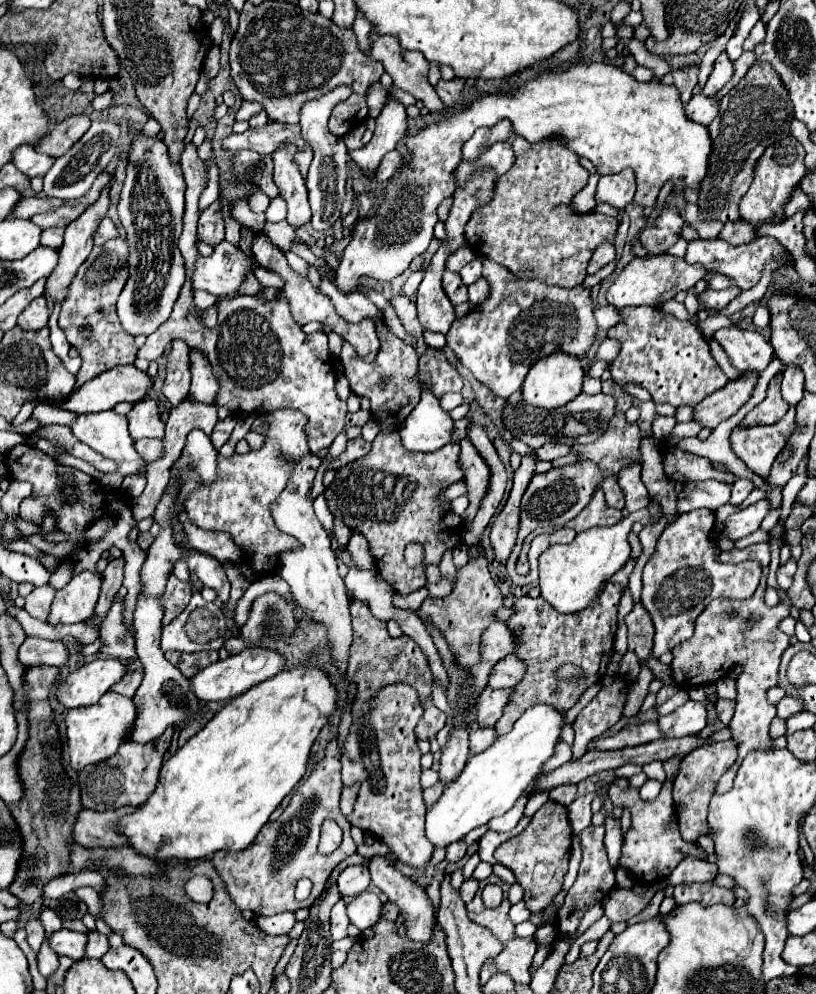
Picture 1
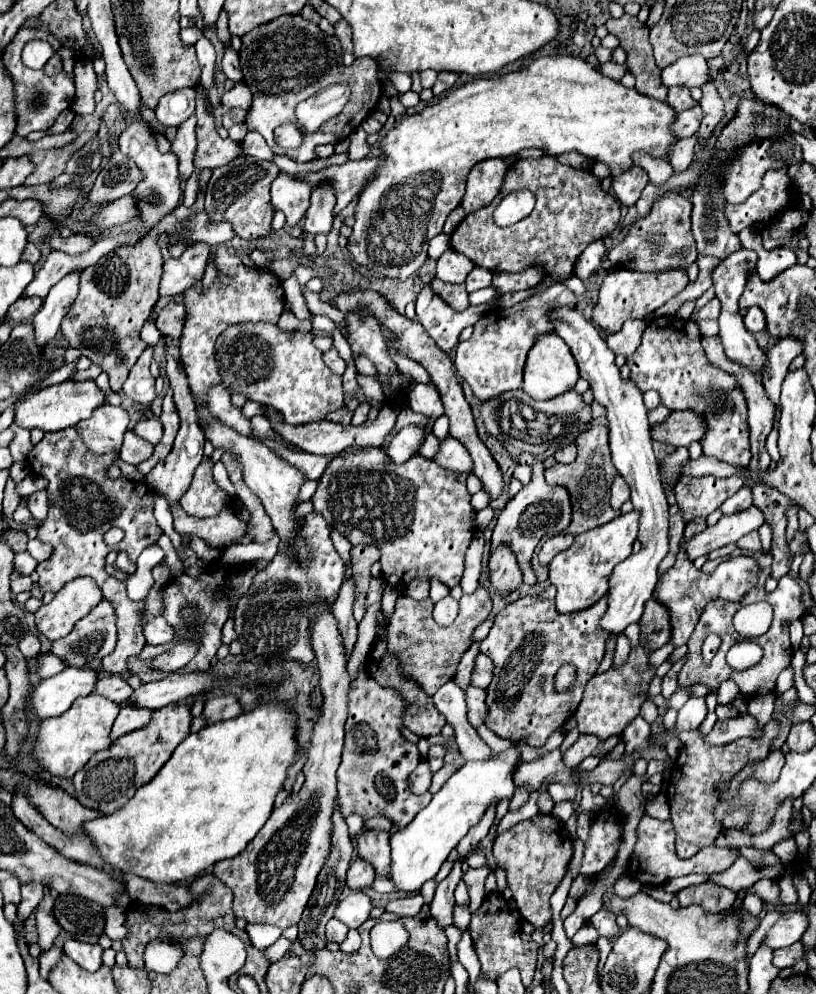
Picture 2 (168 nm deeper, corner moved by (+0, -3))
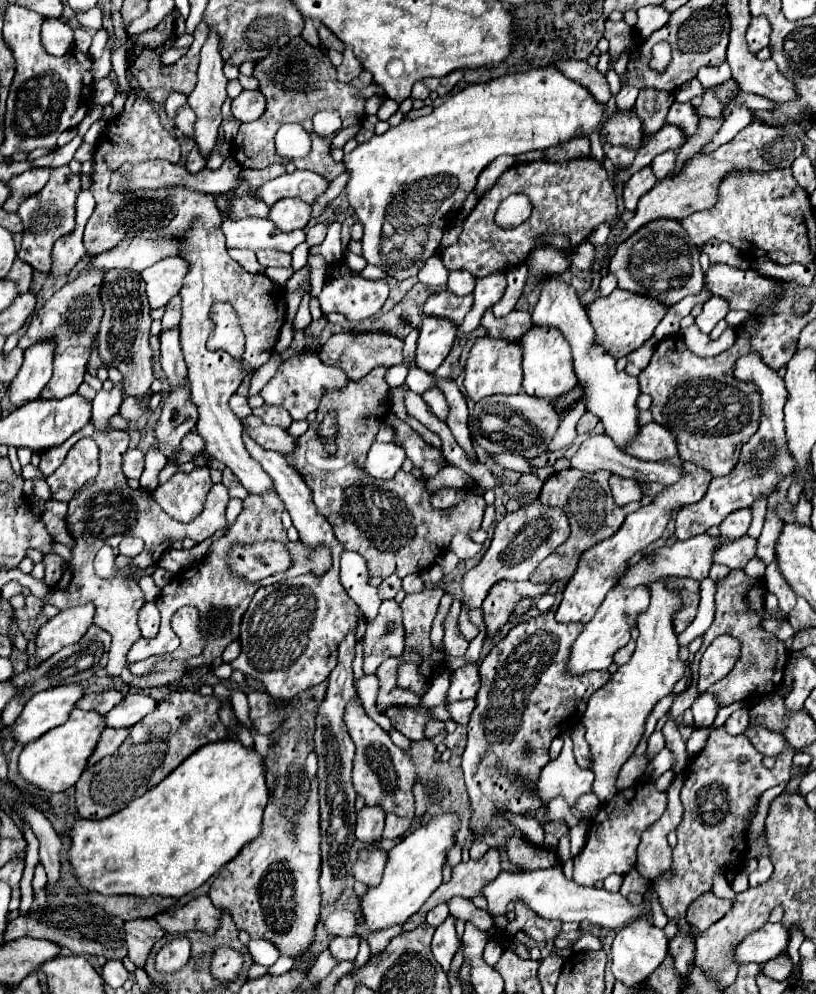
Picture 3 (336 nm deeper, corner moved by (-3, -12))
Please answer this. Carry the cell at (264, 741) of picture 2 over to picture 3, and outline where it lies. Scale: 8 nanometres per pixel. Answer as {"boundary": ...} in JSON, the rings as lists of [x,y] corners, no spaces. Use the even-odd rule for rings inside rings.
{"boundary":[[[225,738],[223,742],[213,742],[213,744],[205,744],[203,748],[199,748],[197,752],[193,752],[187,760],[183,760],[183,764],[179,764],[179,768],[175,768],[175,772],[171,772],[171,776],[167,776],[167,780],[163,780],[163,784],[157,784],[155,788],[147,790],[141,798],[133,800],[127,808],[123,808],[121,812],[117,812],[115,816],[107,818],[107,820],[83,820],[79,818],[75,822],[75,826],[71,828],[69,836],[71,836],[71,848],[67,852],[67,858],[73,866],[73,872],[79,880],[79,884],[85,890],[95,890],[99,894],[135,894],[135,896],[171,896],[171,898],[181,898],[185,894],[189,894],[191,890],[199,888],[201,884],[205,884],[215,872],[219,872],[227,862],[231,862],[245,844],[253,842],[259,834],[261,834],[261,824],[263,824],[263,810],[269,802],[269,790],[267,790],[267,782],[265,782],[265,758],[255,750],[255,746],[247,748],[243,746],[239,740],[235,738]]]}

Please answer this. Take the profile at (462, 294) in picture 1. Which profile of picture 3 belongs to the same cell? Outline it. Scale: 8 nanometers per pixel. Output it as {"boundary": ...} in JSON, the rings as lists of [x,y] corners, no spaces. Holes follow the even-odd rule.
{"boundary":[[[447,290],[435,292],[427,298],[425,306],[423,306],[423,314],[427,316],[441,316],[441,318],[449,318],[455,324],[461,324],[463,318],[467,316],[467,312],[471,310],[473,304],[473,296],[455,296]]]}

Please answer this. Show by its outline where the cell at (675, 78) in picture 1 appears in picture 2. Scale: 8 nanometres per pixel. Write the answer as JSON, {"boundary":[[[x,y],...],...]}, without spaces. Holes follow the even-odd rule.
{"boundary":[[[670,87],[666,103],[668,103],[676,113],[686,111],[686,109],[692,109],[692,107],[698,105],[698,103],[692,99],[688,87]]]}

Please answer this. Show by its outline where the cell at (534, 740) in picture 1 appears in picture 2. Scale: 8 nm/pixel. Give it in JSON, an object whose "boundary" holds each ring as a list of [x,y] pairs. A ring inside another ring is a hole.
{"boundary":[[[508,749],[488,761],[468,761],[444,783],[444,787],[432,797],[432,801],[404,829],[396,831],[390,837],[392,857],[388,867],[388,879],[394,881],[396,891],[420,891],[428,879],[436,877],[450,851],[460,843],[460,839],[470,831],[470,827],[482,819],[490,803],[512,797],[512,773],[518,759],[518,751]]]}

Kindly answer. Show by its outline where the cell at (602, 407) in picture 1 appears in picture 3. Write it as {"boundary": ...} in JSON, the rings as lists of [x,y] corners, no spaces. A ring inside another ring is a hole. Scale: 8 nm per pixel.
{"boundary":[[[523,392],[515,396],[489,396],[487,400],[479,400],[475,404],[475,412],[469,422],[469,430],[473,440],[483,446],[489,454],[521,454],[531,460],[547,452],[549,442],[553,440],[557,428],[561,424],[561,414],[549,400],[539,400],[535,396],[527,396]]]}

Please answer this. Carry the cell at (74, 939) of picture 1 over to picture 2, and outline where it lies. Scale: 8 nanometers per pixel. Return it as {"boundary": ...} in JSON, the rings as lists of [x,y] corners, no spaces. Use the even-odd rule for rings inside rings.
{"boundary":[[[68,939],[64,943],[64,953],[88,971],[98,971],[102,967],[102,951],[104,949],[100,945],[82,943],[78,939]]]}

